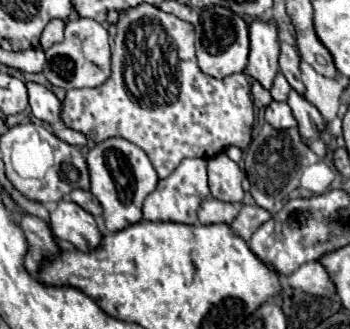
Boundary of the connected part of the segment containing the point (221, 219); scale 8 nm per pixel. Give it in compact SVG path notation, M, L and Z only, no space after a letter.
M214 197L202 201L202 205L198 209L198 219L204 225L208 225L208 223L228 223L230 225L234 221L234 215L238 215L236 205L218 201Z

